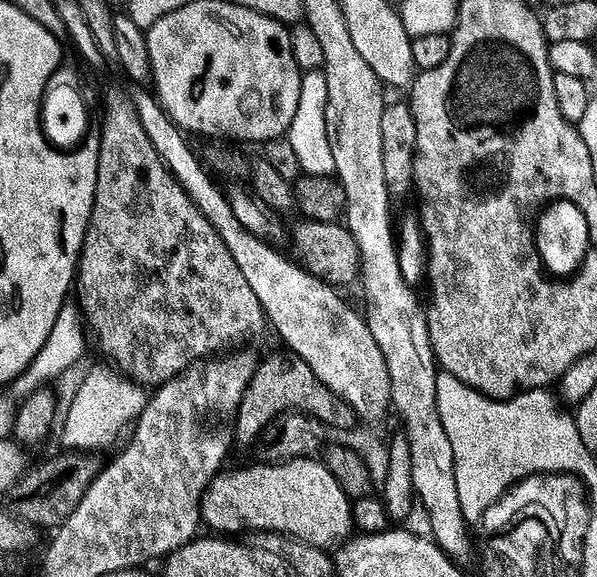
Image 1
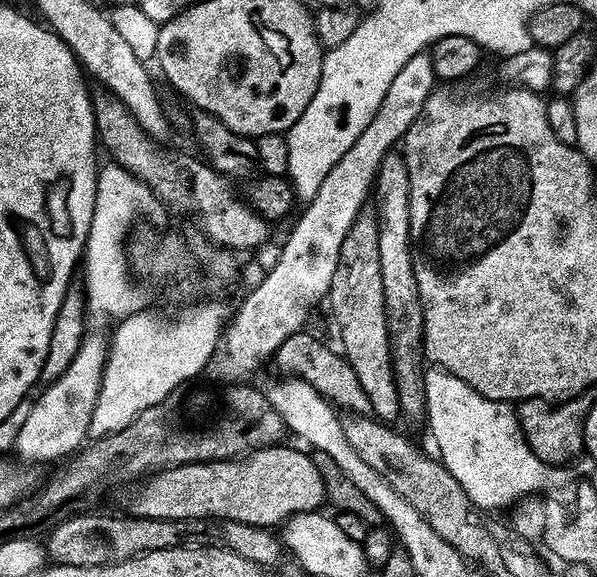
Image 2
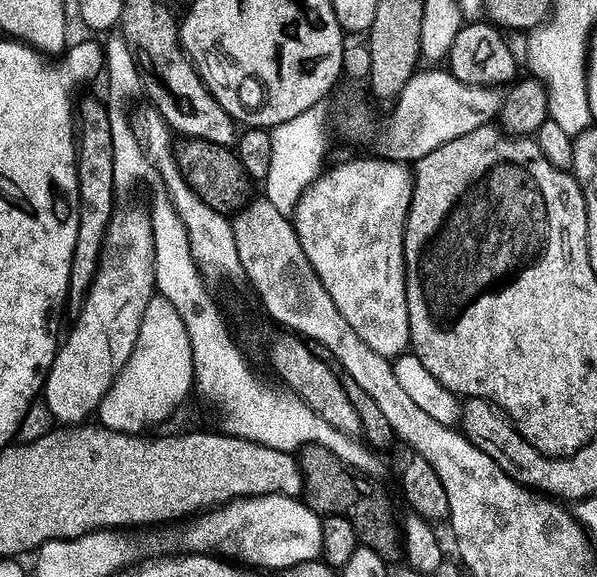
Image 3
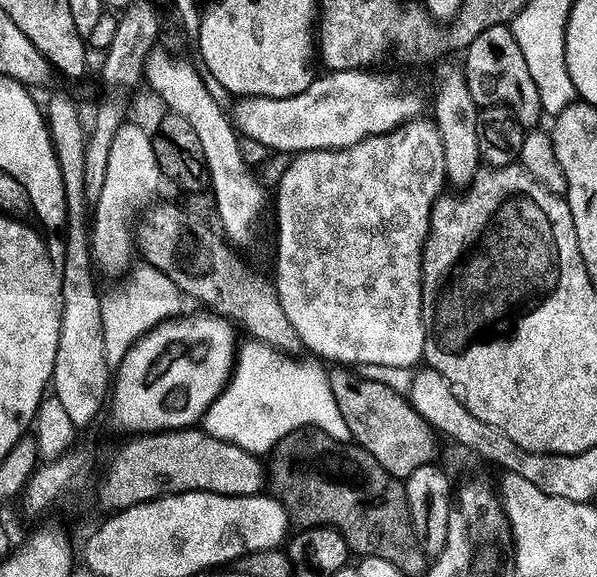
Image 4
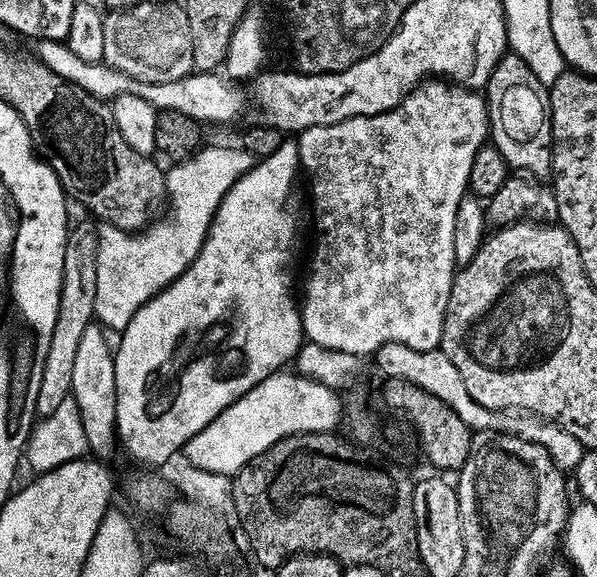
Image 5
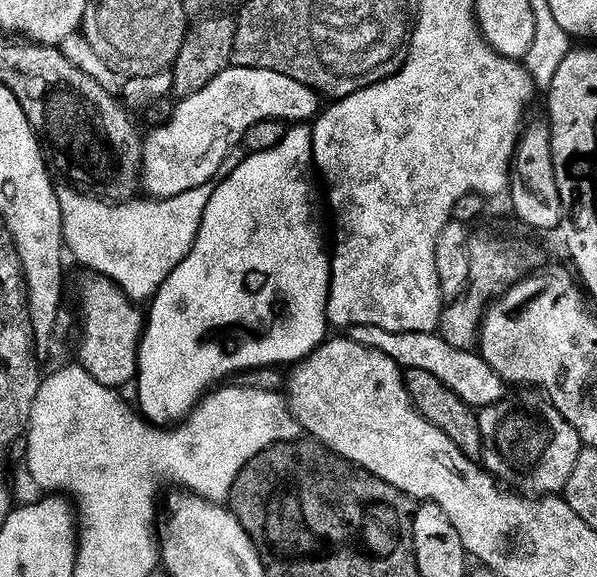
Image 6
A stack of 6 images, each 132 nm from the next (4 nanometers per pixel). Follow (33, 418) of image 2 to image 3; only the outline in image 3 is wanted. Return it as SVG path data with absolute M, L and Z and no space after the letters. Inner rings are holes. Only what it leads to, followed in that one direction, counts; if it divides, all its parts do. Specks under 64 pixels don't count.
M117 207L112 213L110 222L108 223L108 232L104 236L102 242L102 250L98 258L98 270L94 274L94 282L90 282L90 290L84 299L84 305L80 307L78 315L75 317L76 325L68 332L68 337L63 337L62 343L59 345L54 362L48 371L48 377L44 379L44 386L42 389L42 403L48 409L53 421L60 426L75 426L83 424L89 419L88 416L97 411L102 402L102 398L110 390L110 386L116 381L116 375L122 370L122 366L126 366L126 362L130 358L130 354L134 350L134 346L138 342L138 330L142 326L142 318L146 314L146 306L152 301L152 297L156 292L155 284L155 270L154 270L154 240L151 234L151 218L147 211L144 212L140 208L120 208Z

